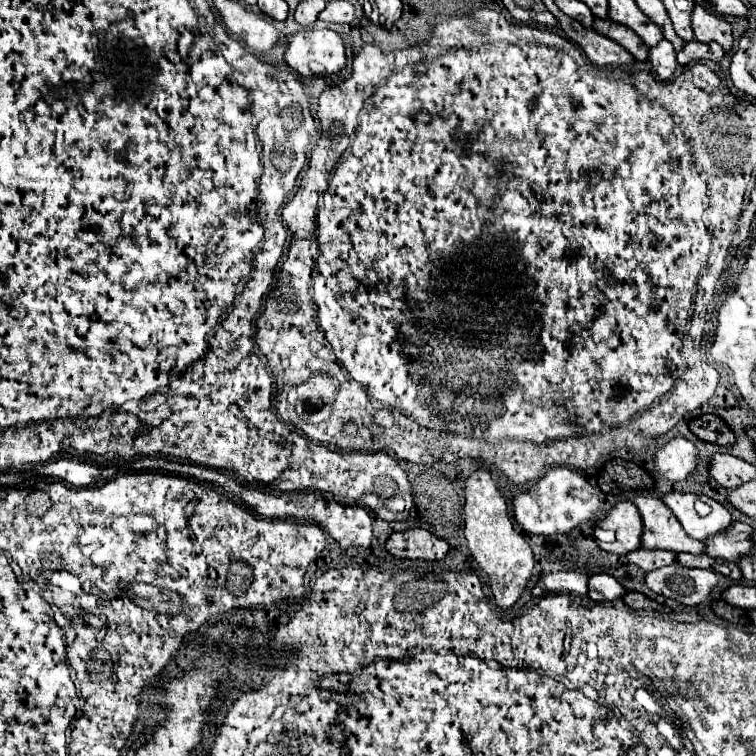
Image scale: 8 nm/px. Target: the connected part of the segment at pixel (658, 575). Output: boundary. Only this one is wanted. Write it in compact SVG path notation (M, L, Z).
M681 563L649 571L645 583L651 591L675 599L683 605L699 605L717 585L717 573L705 569L687 569Z

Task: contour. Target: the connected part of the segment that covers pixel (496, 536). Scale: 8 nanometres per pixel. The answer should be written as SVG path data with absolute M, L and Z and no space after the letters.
M477 469L465 481L465 539L475 561L489 575L497 605L501 609L513 607L533 575L535 559L525 537L515 531L507 513L507 503L485 469Z

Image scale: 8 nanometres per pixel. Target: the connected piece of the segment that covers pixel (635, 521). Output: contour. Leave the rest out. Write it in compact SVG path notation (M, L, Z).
M631 501L617 503L607 513L607 517L599 521L597 535L601 535L601 531L611 531L613 533L613 539L611 541L597 539L599 547L603 551L607 551L607 553L627 555L633 549L639 549L641 547L643 521L641 521L641 515L639 515L637 507Z

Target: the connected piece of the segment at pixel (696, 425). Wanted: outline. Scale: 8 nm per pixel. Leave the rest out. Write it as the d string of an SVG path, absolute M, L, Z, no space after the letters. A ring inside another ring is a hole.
M701 415L695 417L689 423L689 429L703 441L707 443L717 443L723 447L733 445L735 441L735 433L727 427L727 423L723 419L719 419L717 415Z

